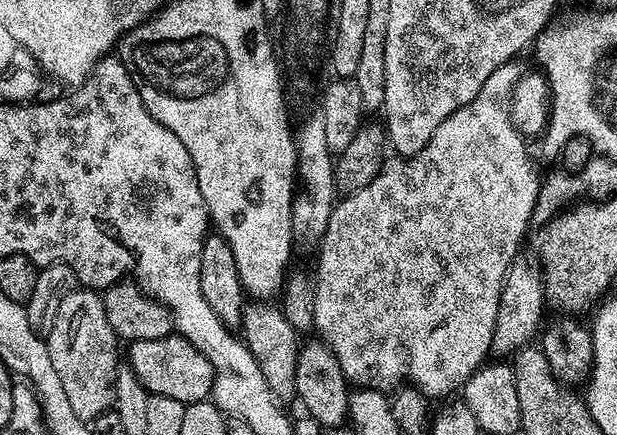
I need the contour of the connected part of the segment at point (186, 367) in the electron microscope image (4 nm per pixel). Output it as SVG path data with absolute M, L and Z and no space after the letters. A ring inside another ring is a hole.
M170 335L163 339L134 341L128 346L127 364L148 389L150 394L167 395L167 399L183 402L206 400L213 392L213 368L211 363L195 346L180 335Z

